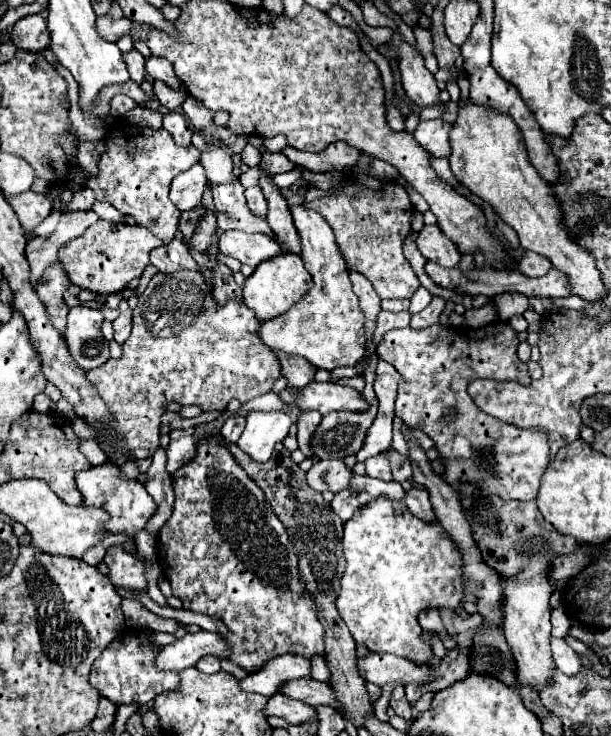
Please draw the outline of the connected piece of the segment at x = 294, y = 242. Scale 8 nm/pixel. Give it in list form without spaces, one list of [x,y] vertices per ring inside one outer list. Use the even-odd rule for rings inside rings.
[[[262,176],[260,180],[260,188],[268,200],[268,216],[266,222],[270,224],[272,232],[276,234],[276,240],[280,242],[280,246],[284,248],[284,252],[290,254],[300,254],[300,236],[296,232],[296,226],[292,222],[290,210],[286,200],[280,194],[280,188],[274,186],[270,182],[270,176]]]

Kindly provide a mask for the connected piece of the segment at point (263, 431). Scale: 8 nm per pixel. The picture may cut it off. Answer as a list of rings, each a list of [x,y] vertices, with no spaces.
[[[250,412],[246,416],[246,428],[236,442],[256,462],[266,462],[272,456],[276,442],[288,436],[292,420],[286,412]]]

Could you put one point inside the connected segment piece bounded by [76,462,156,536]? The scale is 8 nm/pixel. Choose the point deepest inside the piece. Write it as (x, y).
(129, 505)

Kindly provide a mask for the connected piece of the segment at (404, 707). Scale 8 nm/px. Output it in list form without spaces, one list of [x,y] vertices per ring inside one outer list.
[[[392,690],[390,706],[392,706],[392,710],[394,710],[398,716],[402,716],[404,720],[410,720],[410,718],[412,718],[412,710],[410,710],[410,706],[408,706],[408,702],[406,702],[404,690]]]

